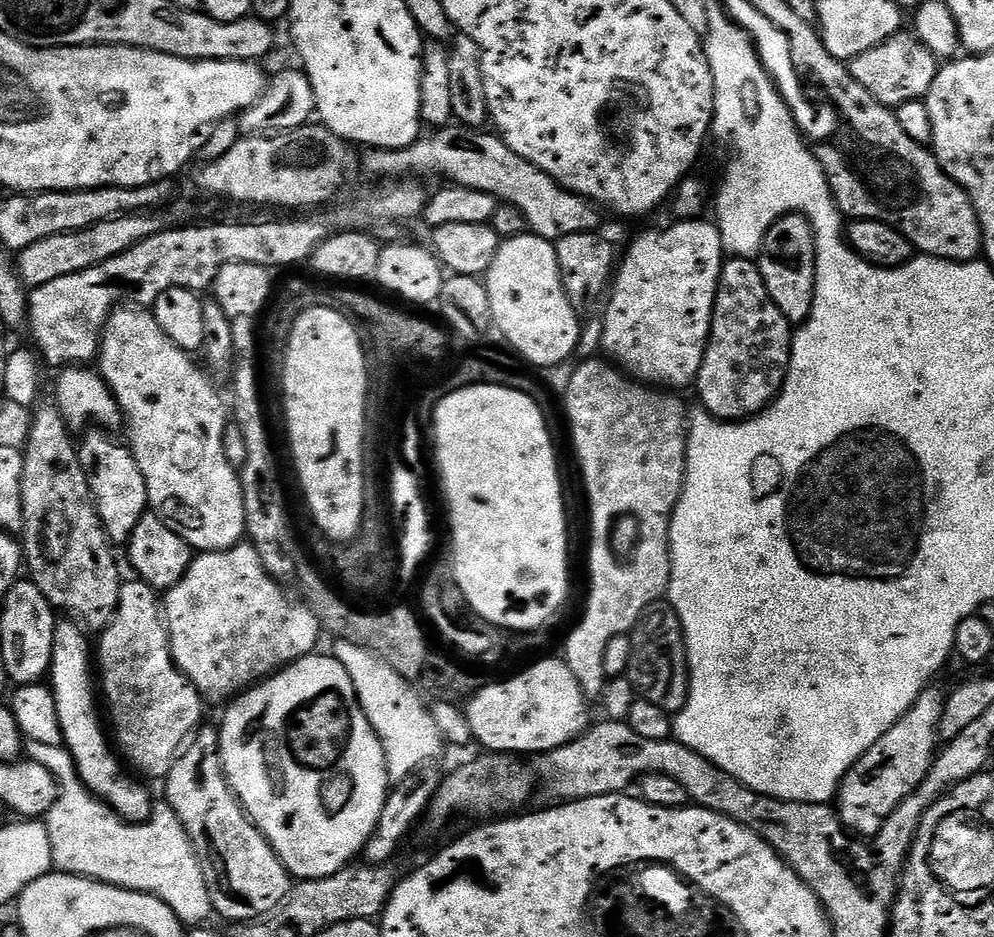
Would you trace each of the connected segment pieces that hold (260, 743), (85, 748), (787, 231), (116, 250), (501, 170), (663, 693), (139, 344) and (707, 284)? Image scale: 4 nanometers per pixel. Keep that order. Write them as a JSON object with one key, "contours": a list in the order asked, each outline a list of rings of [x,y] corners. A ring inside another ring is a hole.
{"contours":[[[[313,654],[304,656],[290,667],[284,668],[267,680],[251,687],[246,692],[241,692],[227,705],[228,713],[224,721],[218,724],[220,733],[220,761],[224,763],[224,779],[228,781],[228,787],[236,795],[241,808],[248,813],[248,819],[255,824],[260,833],[268,840],[268,844],[276,851],[276,857],[283,864],[289,877],[301,880],[317,880],[333,876],[338,870],[348,867],[363,853],[368,839],[376,833],[376,827],[382,814],[382,806],[386,802],[390,791],[390,781],[386,770],[386,758],[382,750],[382,742],[378,734],[370,726],[366,714],[356,697],[354,682],[350,674],[331,654]]],[[[71,618],[61,619],[56,625],[50,689],[54,702],[57,703],[58,722],[61,723],[61,732],[64,735],[63,747],[72,755],[81,782],[94,796],[100,797],[124,820],[142,824],[153,812],[154,798],[138,781],[131,780],[124,773],[125,765],[114,755],[105,725],[104,728],[100,725],[100,716],[96,713],[98,688],[94,683],[94,660],[93,657],[92,660],[88,657],[88,640],[84,635],[85,629]]],[[[803,214],[783,216],[781,220],[767,225],[762,237],[764,245],[760,248],[758,263],[762,282],[766,282],[766,290],[770,290],[770,298],[774,298],[774,306],[786,314],[788,323],[802,326],[808,320],[810,310],[814,306],[814,290],[816,289],[816,239],[814,230]]],[[[129,214],[116,216],[113,220],[98,222],[94,227],[66,234],[54,234],[50,238],[42,238],[42,242],[34,242],[34,246],[26,246],[26,250],[18,253],[18,271],[20,279],[29,289],[46,286],[46,282],[54,282],[54,278],[62,278],[66,274],[78,274],[95,264],[106,262],[142,242],[146,238],[156,236],[165,231],[166,224],[156,214]]],[[[449,126],[421,135],[405,148],[373,148],[365,151],[364,172],[380,178],[425,178],[445,176],[445,181],[461,188],[482,190],[498,202],[513,204],[522,210],[531,235],[553,242],[566,238],[566,234],[595,232],[601,226],[601,209],[576,192],[562,187],[538,166],[518,158],[499,135],[487,136],[487,131],[463,126]]],[[[667,599],[655,600],[640,615],[640,621],[630,633],[632,649],[630,650],[630,666],[626,677],[635,688],[635,695],[646,702],[654,702],[654,706],[662,706],[670,714],[682,711],[688,701],[688,653],[684,650],[684,631],[680,625],[674,606]]],[[[120,306],[117,307],[115,312],[109,314],[108,321],[104,327],[104,337],[100,339],[100,355],[98,357],[100,368],[98,367],[98,372],[108,383],[108,389],[112,391],[112,395],[115,396],[116,401],[120,404],[121,413],[126,417],[129,440],[127,440],[127,443],[132,449],[132,456],[138,462],[138,470],[142,470],[142,478],[146,478],[148,507],[162,522],[166,522],[166,526],[170,526],[170,530],[174,530],[174,534],[182,537],[197,553],[221,552],[227,548],[233,548],[235,544],[241,543],[245,539],[246,529],[244,523],[246,522],[246,514],[244,513],[244,495],[240,485],[239,471],[232,468],[230,462],[226,462],[224,430],[230,423],[229,409],[228,412],[224,409],[224,400],[220,397],[218,390],[220,388],[210,379],[209,373],[199,364],[200,369],[192,360],[195,359],[185,352],[183,348],[179,348],[174,342],[170,342],[166,330],[162,330],[162,326],[158,326],[156,317],[151,311],[145,310],[140,306]]],[[[704,218],[699,220],[681,220],[679,224],[661,227],[661,232],[644,232],[629,246],[628,253],[624,256],[624,261],[621,264],[619,261],[618,271],[615,273],[614,283],[611,285],[610,295],[607,297],[606,307],[602,312],[604,318],[604,343],[602,348],[605,353],[608,351],[609,357],[607,356],[607,359],[613,365],[619,366],[629,377],[635,378],[645,385],[663,386],[668,390],[680,390],[676,388],[684,388],[687,384],[689,387],[695,381],[698,370],[702,366],[704,352],[708,349],[708,335],[712,329],[712,311],[716,301],[716,287],[720,277],[720,268],[726,259],[722,238],[720,237],[720,229],[716,227],[715,223],[708,221],[707,224],[706,221],[707,219]]]]}

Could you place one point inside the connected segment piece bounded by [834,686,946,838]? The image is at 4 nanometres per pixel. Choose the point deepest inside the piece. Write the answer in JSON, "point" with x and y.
{"point":[893,768]}

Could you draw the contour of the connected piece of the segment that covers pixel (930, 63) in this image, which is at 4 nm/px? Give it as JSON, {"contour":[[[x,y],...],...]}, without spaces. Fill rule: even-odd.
{"contour":[[[902,30],[886,42],[866,50],[866,54],[858,54],[858,58],[847,61],[848,73],[855,78],[858,86],[866,90],[879,104],[885,104],[890,109],[911,100],[923,100],[930,90],[936,77],[938,61],[935,54],[911,31]]]}

